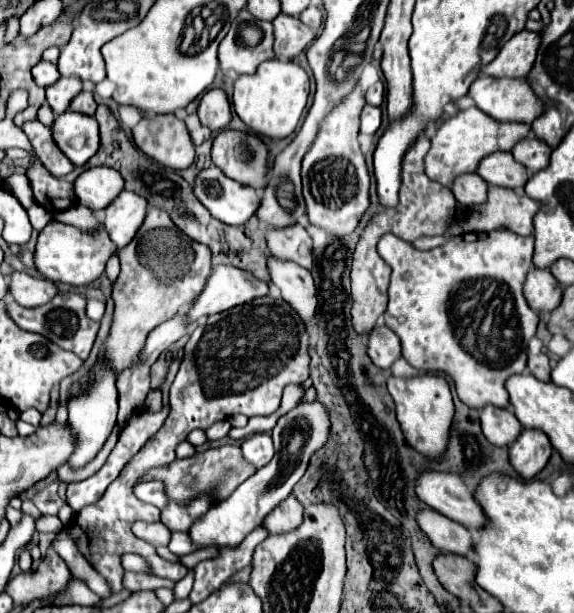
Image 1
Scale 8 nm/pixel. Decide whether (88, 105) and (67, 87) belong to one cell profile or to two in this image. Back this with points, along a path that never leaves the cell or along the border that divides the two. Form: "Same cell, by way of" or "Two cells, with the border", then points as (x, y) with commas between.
Two cells, with the border (70, 109), (71, 100), (73, 100), (73, 98), (77, 96), (77, 94), (80, 94), (84, 87)

